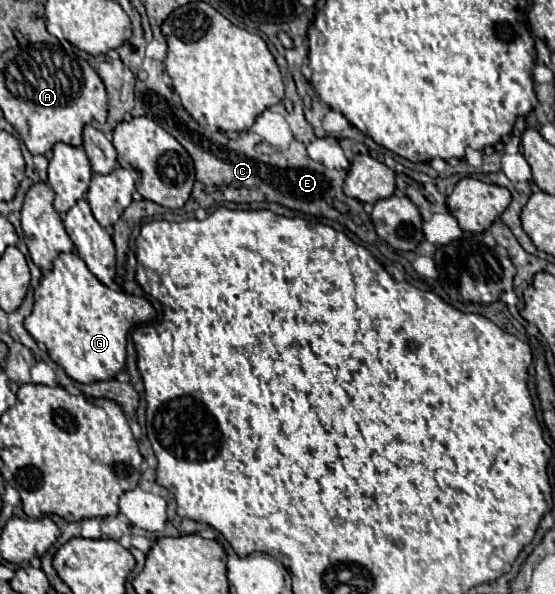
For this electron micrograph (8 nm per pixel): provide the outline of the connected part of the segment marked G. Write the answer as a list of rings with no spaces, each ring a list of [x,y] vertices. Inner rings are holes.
[[[68,252],[60,254],[54,260],[54,268],[40,278],[34,290],[34,308],[24,320],[24,328],[46,346],[50,358],[60,364],[72,380],[90,384],[110,380],[124,368],[128,332],[155,317],[156,310],[146,298],[110,290],[86,268],[76,252]]]

